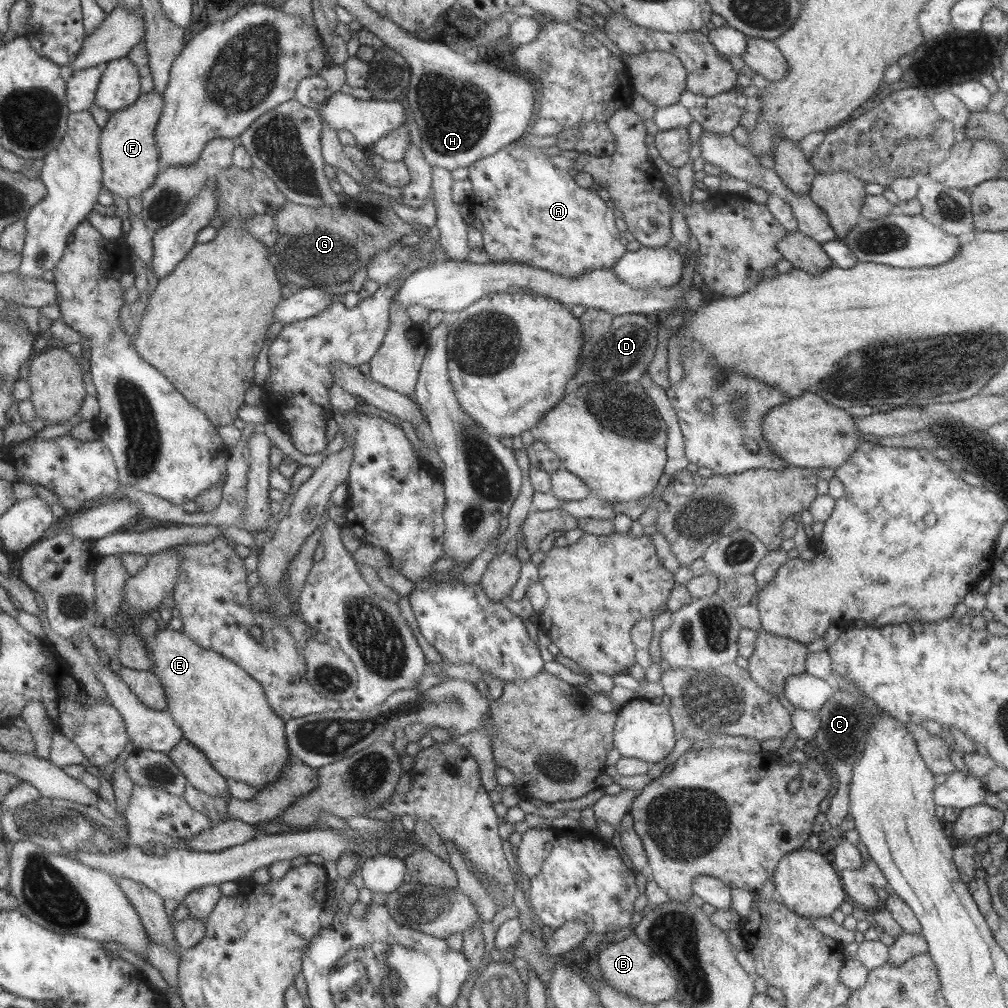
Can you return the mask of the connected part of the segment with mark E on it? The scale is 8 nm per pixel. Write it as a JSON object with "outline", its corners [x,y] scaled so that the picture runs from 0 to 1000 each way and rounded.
{"outline":[[[159,620],[149,631],[139,627],[135,631],[140,632],[146,644],[146,650],[150,652],[150,667],[156,670],[162,682],[162,689],[166,694],[164,703],[172,716],[182,725],[182,732],[168,746],[165,746],[165,749],[187,778],[205,791],[221,793],[224,796],[228,790],[225,772],[242,776],[254,785],[275,775],[277,766],[281,764],[281,760],[285,758],[290,748],[283,737],[281,713],[269,705],[263,693],[261,682],[235,659],[221,653],[218,648],[199,643],[180,626]]]}

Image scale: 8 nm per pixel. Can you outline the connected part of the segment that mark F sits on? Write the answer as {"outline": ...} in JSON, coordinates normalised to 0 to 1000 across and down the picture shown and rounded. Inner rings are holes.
{"outline":[[[156,89],[140,91],[136,100],[122,109],[111,111],[100,128],[98,157],[100,161],[102,188],[116,192],[118,196],[139,194],[142,188],[152,183],[161,164],[154,143],[154,124],[162,109],[161,93]]]}

